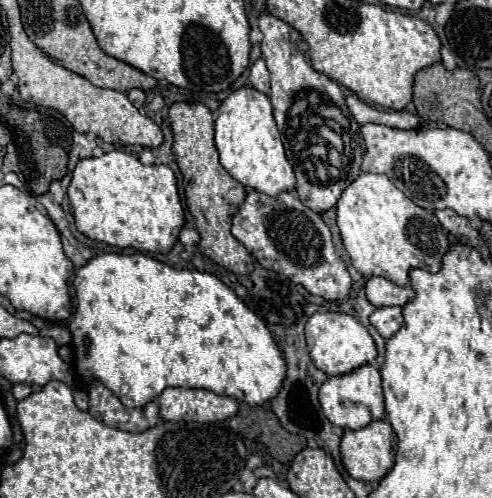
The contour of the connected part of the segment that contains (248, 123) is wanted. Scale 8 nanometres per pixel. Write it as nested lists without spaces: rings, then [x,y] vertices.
[[[241,86],[221,102],[215,120],[215,148],[221,166],[245,188],[265,192],[267,196],[277,196],[279,192],[295,188],[295,174],[285,158],[281,134],[273,120],[273,106],[263,92],[251,86]]]

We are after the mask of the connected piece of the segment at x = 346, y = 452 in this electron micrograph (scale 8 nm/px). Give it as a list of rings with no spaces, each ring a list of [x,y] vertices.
[[[373,420],[365,428],[345,430],[341,436],[341,458],[343,458],[345,470],[357,480],[365,480],[365,482],[381,480],[381,476],[385,476],[389,468],[393,468],[395,442],[397,442],[397,436],[393,432],[393,426],[387,420]]]

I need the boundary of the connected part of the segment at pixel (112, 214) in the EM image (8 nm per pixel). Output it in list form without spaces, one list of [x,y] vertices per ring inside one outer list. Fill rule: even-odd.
[[[111,150],[103,154],[101,158],[79,160],[73,170],[73,178],[67,188],[67,194],[73,208],[73,216],[77,212],[77,224],[75,224],[77,230],[91,240],[105,242],[119,248],[135,248],[141,252],[167,254],[177,242],[177,236],[185,222],[173,170],[165,164],[141,164],[137,156],[121,152],[121,150]]]

